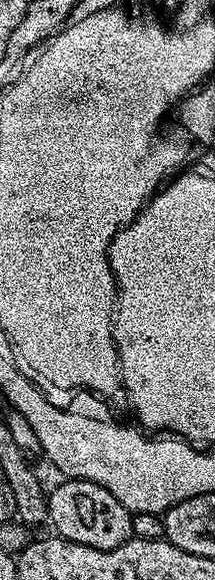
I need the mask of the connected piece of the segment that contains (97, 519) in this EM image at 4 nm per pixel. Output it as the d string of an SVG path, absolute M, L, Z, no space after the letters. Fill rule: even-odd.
M71 480L48 494L48 522L59 537L95 550L113 550L132 537L132 514L106 488Z

